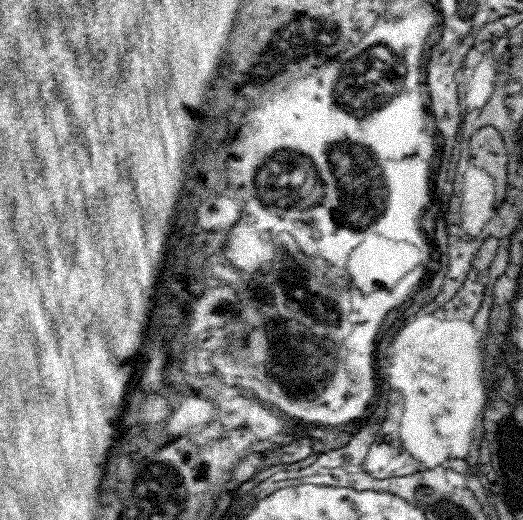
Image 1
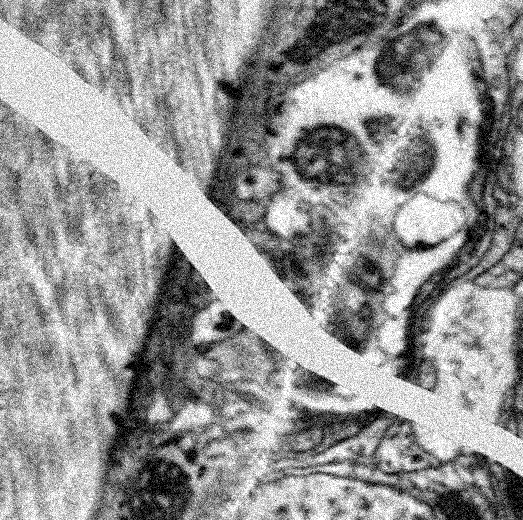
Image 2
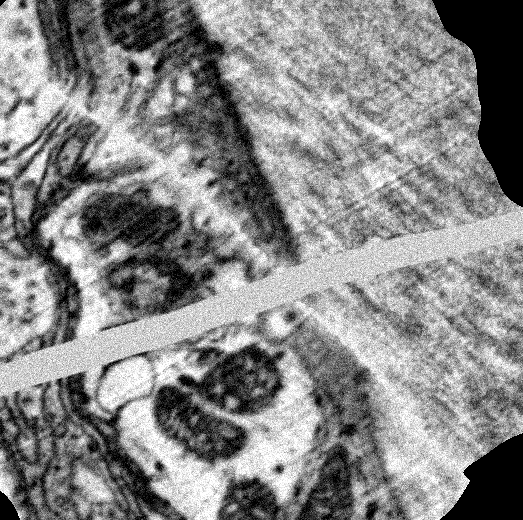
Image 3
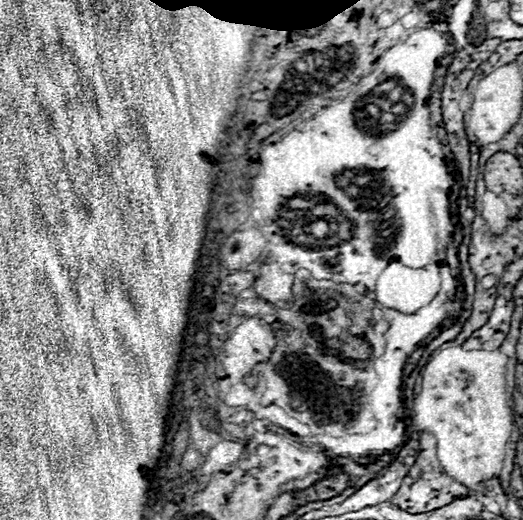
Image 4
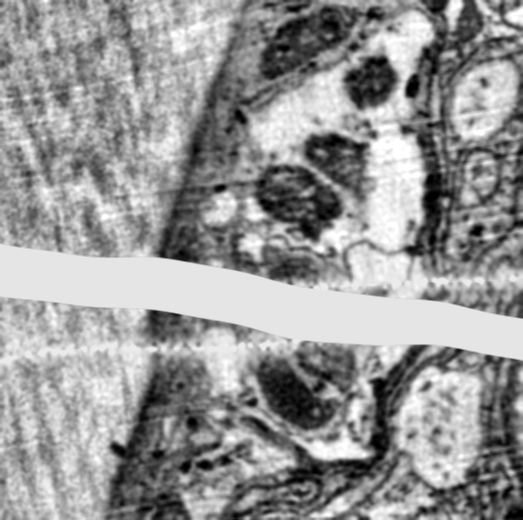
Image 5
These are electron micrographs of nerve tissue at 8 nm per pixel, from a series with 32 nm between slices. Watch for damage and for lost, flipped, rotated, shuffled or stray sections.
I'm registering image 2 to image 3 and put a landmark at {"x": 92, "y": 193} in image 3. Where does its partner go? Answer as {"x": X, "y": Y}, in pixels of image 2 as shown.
{"x": 310, "y": 395}

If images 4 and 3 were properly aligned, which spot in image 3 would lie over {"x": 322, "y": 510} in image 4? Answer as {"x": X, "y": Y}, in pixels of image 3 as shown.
{"x": 61, "y": 132}

